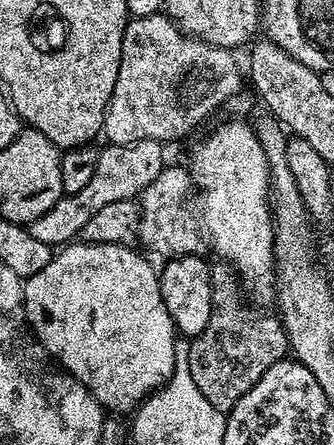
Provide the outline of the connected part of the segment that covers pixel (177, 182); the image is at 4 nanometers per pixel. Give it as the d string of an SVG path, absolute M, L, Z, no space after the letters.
M164 166L140 197L140 234L138 239L147 253L155 252L161 258L197 256L205 253L208 241L200 227L199 217L190 209L192 181L185 167Z

